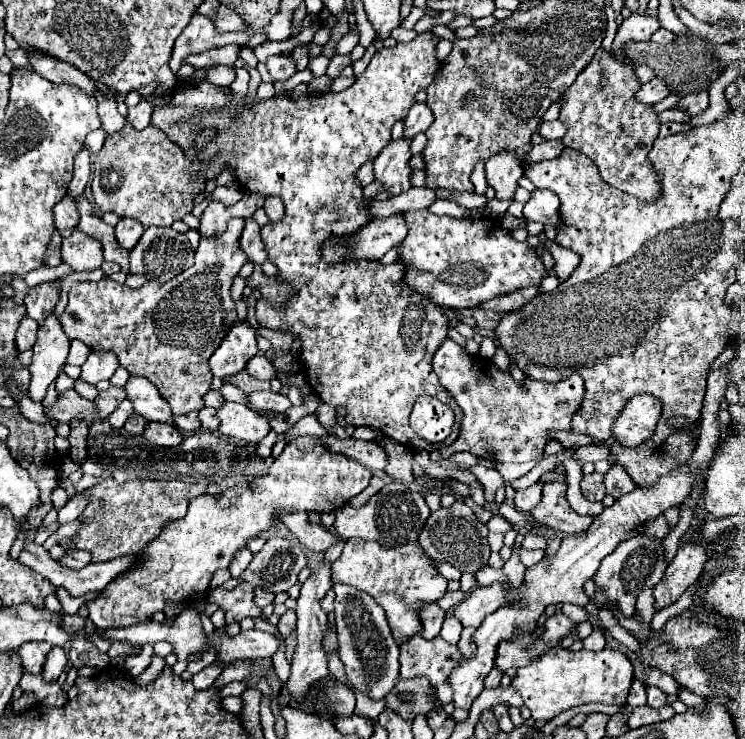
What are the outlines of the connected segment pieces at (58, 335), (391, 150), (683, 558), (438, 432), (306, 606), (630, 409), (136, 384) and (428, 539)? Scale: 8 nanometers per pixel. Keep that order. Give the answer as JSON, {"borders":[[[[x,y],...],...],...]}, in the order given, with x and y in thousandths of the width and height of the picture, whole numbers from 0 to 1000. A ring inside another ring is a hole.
{"borders":[[[[63,425],[58,441],[52,444],[50,463],[44,468],[44,484],[39,493],[42,517],[39,517],[39,539],[44,544],[58,544],[66,520],[77,512],[79,498],[90,490],[93,457],[79,441],[79,433],[71,425]]],[[[533,189],[517,198],[517,203],[503,214],[503,244],[514,249],[517,260],[525,260],[525,265],[533,265],[552,254],[549,249],[549,192],[552,189]]],[[[917,736],[895,766],[887,788],[879,793],[879,825],[895,823],[911,812],[911,806],[936,788],[944,766],[949,760],[949,747],[936,736]]],[[[562,539],[549,566],[554,585],[581,601],[595,598],[605,587],[608,571],[611,560],[603,549],[589,547],[584,539]]],[[[428,763],[428,769],[404,793],[404,804],[399,809],[399,823],[396,823],[396,828],[399,828],[399,877],[396,877],[396,888],[391,896],[391,915],[385,920],[385,931],[396,942],[409,942],[420,923],[439,915],[439,888],[436,888],[434,871],[431,871],[436,850],[439,850],[439,831],[434,828],[428,815],[444,793],[447,793],[444,769]]],[[[874,533],[850,536],[823,571],[823,593],[836,606],[858,606],[877,587],[887,566],[890,547]]],[[[176,509],[170,522],[170,539],[179,544],[181,549],[181,560],[197,566],[197,568],[211,568],[211,571],[224,571],[232,574],[232,558],[230,549],[216,539],[216,533],[208,528],[208,522],[203,517],[197,517],[197,512],[184,512]]],[[[619,677],[608,679],[608,685],[603,687],[589,687],[576,696],[562,723],[562,739],[570,744],[573,752],[592,758],[592,760],[603,760],[619,774],[643,771],[643,766],[654,763],[656,750],[659,750],[656,736],[654,736],[654,709],[648,709],[635,696],[635,690]]]]}

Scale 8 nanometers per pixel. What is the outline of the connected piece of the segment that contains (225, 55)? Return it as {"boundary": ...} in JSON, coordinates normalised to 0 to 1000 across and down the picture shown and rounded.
{"boundary":[[[307,60],[305,62],[281,68],[270,73],[252,76],[247,81],[247,87],[254,87],[262,93],[283,89],[283,88],[306,88],[313,89],[319,78],[322,64],[317,60]]]}

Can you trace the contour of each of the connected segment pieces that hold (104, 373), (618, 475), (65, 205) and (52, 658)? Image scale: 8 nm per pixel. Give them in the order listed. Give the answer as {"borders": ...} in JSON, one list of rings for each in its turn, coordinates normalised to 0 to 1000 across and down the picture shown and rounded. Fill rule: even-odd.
{"borders":[[[[122,476],[117,490],[109,495],[106,514],[128,522],[136,514],[146,514],[154,506],[157,495],[160,495],[160,487],[154,484],[154,479],[149,479],[149,476],[144,476],[144,479]]],[[[823,631],[812,644],[809,644],[809,658],[815,663],[815,668],[820,668],[823,674],[834,674],[836,668],[844,668],[847,663],[852,663],[852,655],[847,652],[844,641],[836,636],[836,631]]],[[[90,265],[85,268],[74,281],[71,281],[71,292],[74,292],[74,300],[77,300],[77,311],[85,314],[85,311],[98,311],[106,300],[106,290],[103,290],[103,281],[98,276],[98,268]]],[[[74,874],[66,885],[63,885],[63,896],[58,901],[58,920],[63,923],[74,923],[79,917],[79,912],[87,907],[90,901],[90,885],[82,874]]]]}

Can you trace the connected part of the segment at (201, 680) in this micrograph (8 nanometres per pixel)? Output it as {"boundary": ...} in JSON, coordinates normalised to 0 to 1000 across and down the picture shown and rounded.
{"boundary":[[[283,899],[283,901],[272,904],[267,912],[262,912],[262,915],[256,917],[256,923],[259,923],[262,934],[278,934],[278,931],[289,923],[289,917],[291,917],[294,912],[297,912],[297,901],[294,901],[294,899]]]}

